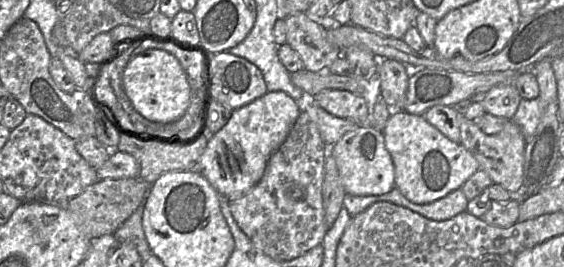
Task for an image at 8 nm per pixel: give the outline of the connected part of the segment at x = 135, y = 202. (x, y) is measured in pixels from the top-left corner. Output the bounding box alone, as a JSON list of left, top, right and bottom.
[66,178,150,240]

